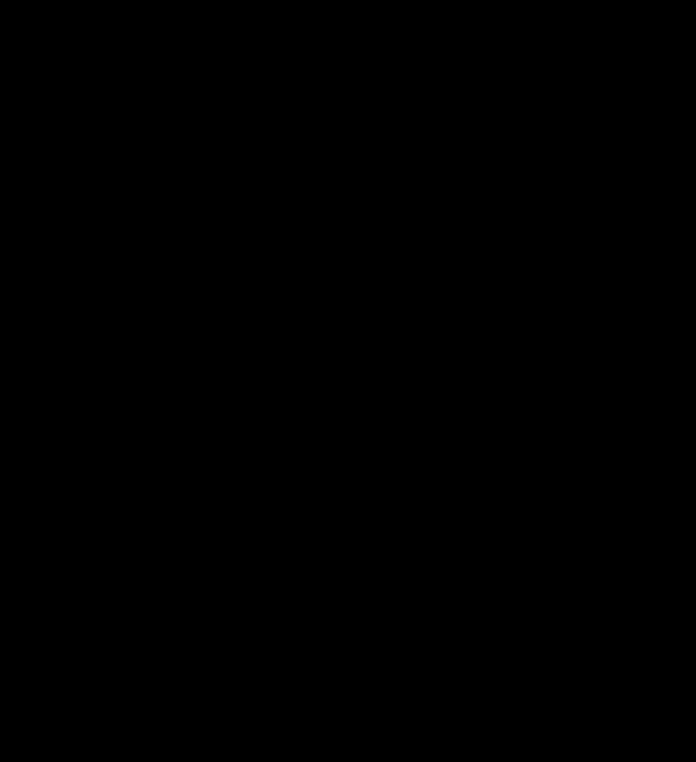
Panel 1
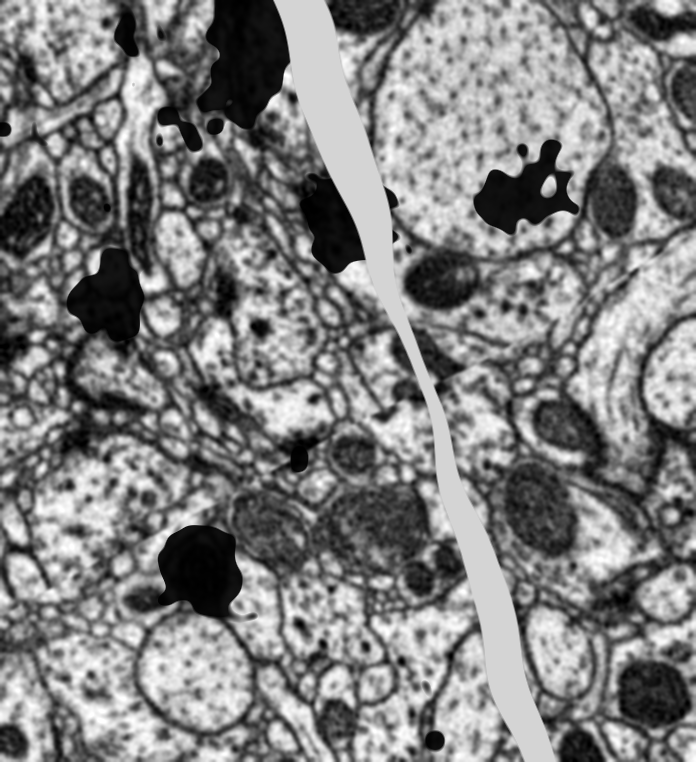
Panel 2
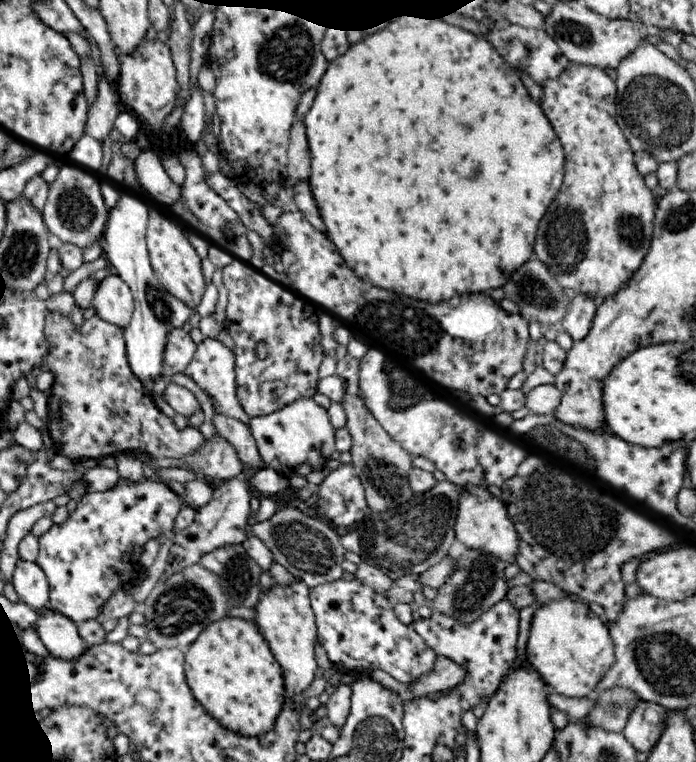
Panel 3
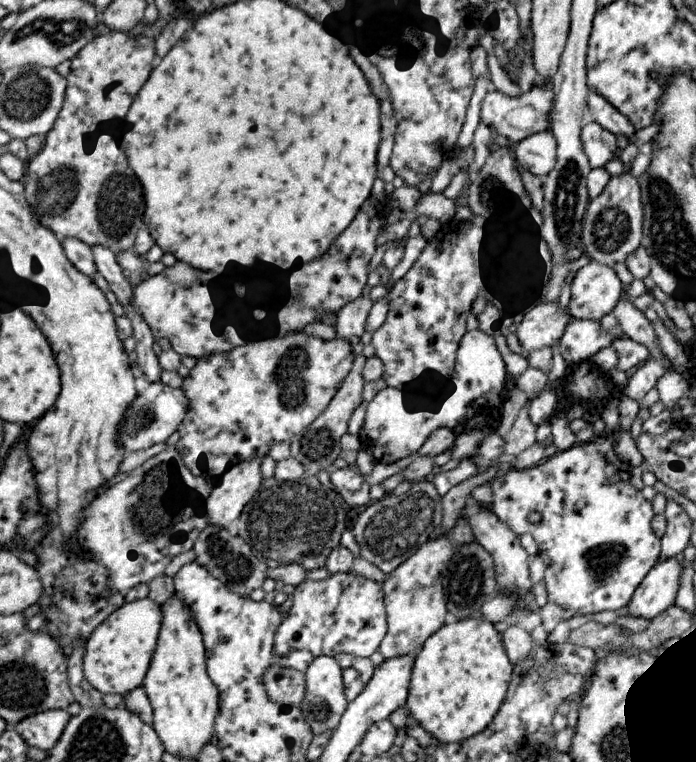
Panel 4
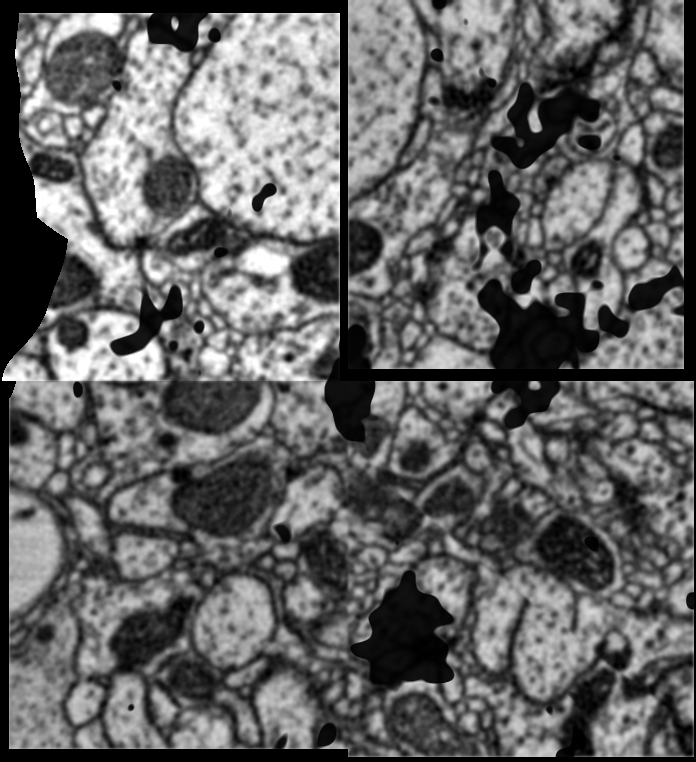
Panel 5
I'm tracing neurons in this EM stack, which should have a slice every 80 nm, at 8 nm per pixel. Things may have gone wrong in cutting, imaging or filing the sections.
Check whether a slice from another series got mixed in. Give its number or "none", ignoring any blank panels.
none

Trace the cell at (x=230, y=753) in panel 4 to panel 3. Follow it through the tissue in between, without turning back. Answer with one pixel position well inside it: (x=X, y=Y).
(x=487, y=648)

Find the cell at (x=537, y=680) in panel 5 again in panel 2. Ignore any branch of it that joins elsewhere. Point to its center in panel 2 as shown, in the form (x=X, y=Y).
(x=195, y=669)

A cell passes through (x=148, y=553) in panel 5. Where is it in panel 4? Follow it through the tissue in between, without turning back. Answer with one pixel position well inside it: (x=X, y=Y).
(x=12, y=587)

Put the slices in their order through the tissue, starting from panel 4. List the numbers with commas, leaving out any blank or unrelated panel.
4, 2, 3, 5

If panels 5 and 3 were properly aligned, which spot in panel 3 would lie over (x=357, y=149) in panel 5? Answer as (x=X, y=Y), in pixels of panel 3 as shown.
(x=375, y=228)

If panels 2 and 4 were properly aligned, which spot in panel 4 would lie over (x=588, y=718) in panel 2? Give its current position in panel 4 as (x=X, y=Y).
(x=88, y=709)

